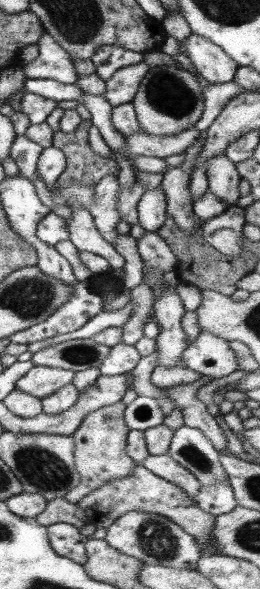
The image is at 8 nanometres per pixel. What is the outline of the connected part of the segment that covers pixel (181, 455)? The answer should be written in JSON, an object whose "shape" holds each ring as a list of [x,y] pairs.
{"shape":[[[186,425],[177,428],[167,453],[180,466],[187,468],[201,482],[201,486],[227,480],[219,459],[221,454],[197,428]]]}

